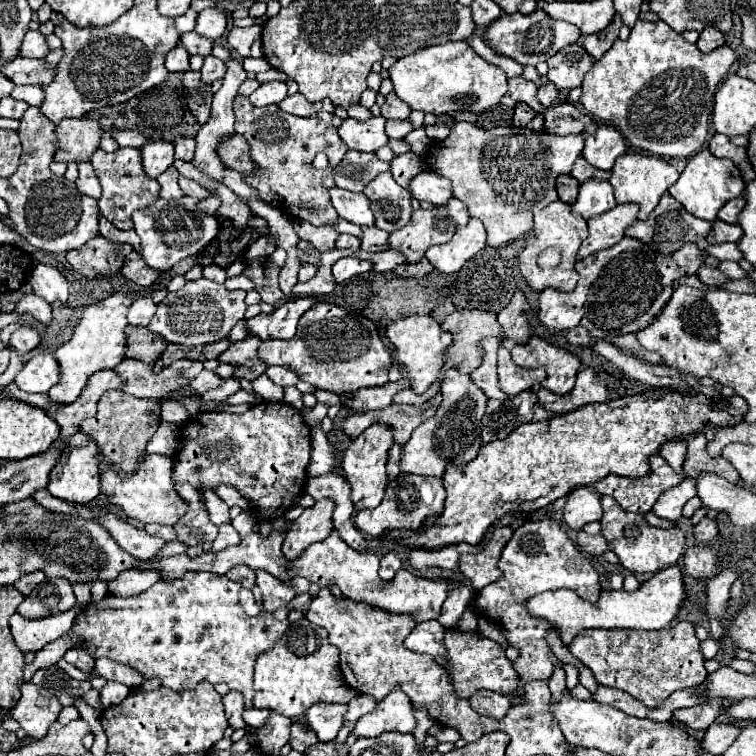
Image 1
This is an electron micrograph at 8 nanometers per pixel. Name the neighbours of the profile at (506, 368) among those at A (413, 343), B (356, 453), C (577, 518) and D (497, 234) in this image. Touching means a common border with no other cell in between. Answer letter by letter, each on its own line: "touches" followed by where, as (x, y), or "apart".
A: apart
B: apart
C: apart
D: apart

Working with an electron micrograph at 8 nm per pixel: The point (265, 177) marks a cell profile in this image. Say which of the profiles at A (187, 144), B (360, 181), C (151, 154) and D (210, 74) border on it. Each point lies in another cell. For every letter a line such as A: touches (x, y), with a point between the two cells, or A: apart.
A: apart
B: touches (337, 165)
C: apart
D: apart

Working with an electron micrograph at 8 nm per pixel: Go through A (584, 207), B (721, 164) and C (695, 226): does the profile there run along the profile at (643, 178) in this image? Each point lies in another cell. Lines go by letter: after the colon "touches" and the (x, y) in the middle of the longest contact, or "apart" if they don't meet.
A: touches (614, 191)
B: touches (675, 182)
C: touches (653, 208)

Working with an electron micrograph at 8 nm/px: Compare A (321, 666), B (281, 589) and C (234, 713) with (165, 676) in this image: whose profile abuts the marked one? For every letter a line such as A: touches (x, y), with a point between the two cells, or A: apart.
A: touches (255, 662)
B: touches (276, 609)
C: touches (241, 695)

